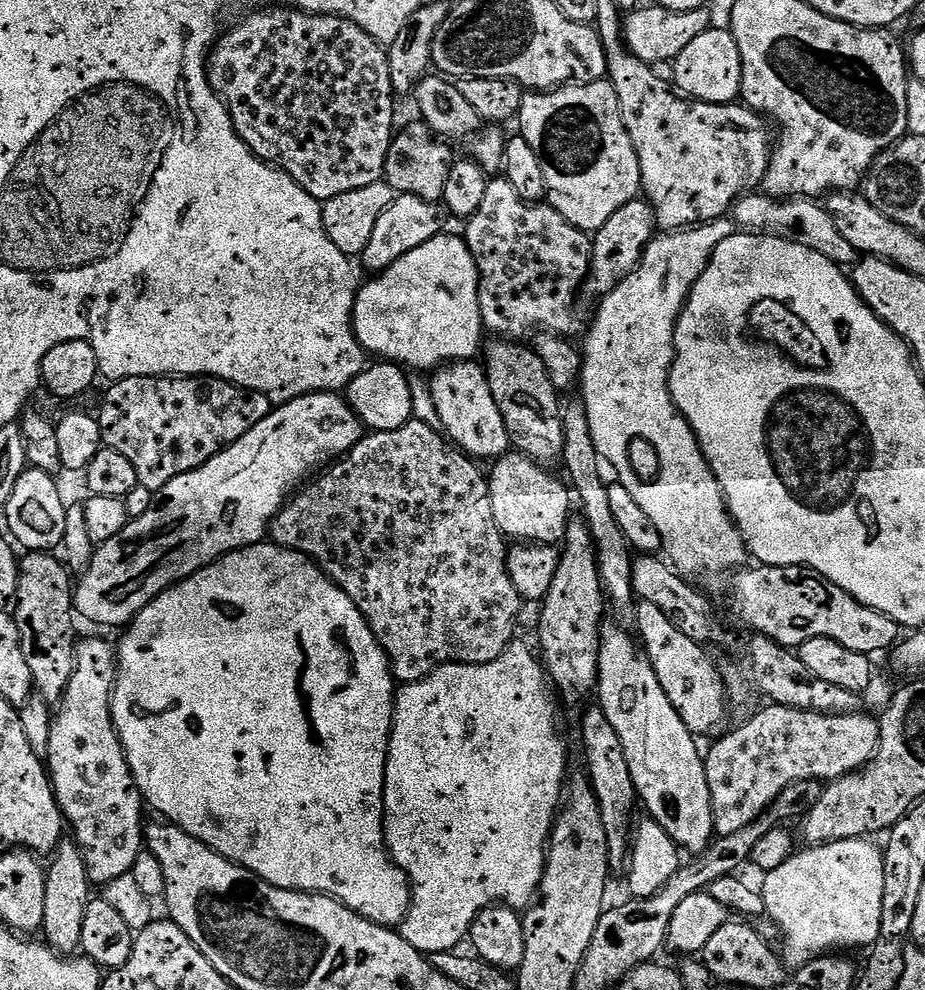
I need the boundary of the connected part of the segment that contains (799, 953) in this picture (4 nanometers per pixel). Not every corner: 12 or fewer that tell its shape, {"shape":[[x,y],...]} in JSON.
{"shape":[[871,839],[797,851],[763,877],[793,965],[882,930]]}

